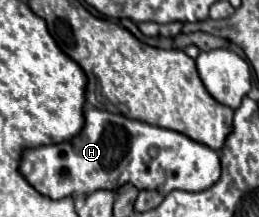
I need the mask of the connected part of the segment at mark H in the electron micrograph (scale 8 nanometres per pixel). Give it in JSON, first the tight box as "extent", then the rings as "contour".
{"extent":[21,109,221,199],"contour":[[[87,109],[85,127],[73,141],[25,151],[21,173],[39,193],[51,199],[69,195],[77,199],[97,189],[119,189],[125,183],[133,183],[139,189],[163,191],[163,195],[173,189],[203,191],[219,179],[221,165],[217,151],[183,133],[109,111]]]}

